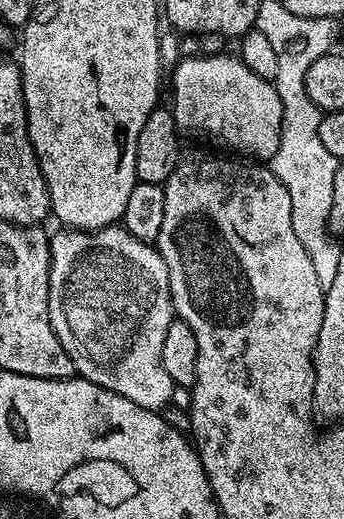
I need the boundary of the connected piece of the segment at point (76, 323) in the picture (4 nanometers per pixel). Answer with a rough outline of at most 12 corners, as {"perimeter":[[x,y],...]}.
{"perimeter":[[122,225],[50,236],[76,372],[159,411],[169,273]]}

